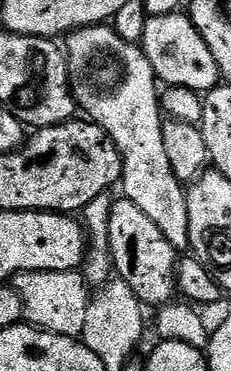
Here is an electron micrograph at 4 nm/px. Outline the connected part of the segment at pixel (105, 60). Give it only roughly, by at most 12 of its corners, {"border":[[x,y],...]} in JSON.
{"border":[[113,24],[64,52],[77,108],[122,156],[120,189],[189,250],[160,82]]}

